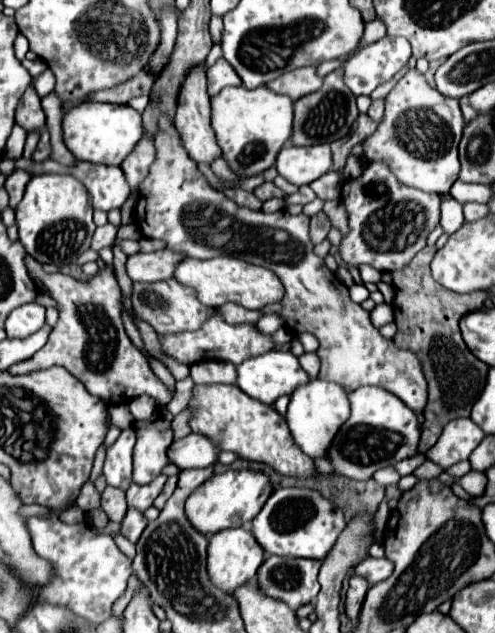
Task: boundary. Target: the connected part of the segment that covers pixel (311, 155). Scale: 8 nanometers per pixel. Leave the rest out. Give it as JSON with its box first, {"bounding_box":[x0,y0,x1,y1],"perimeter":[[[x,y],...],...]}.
{"bounding_box":[276,144,332,186],"perimeter":[[[330,144],[318,146],[284,146],[276,160],[278,174],[296,186],[304,186],[324,176],[332,168]]]}

